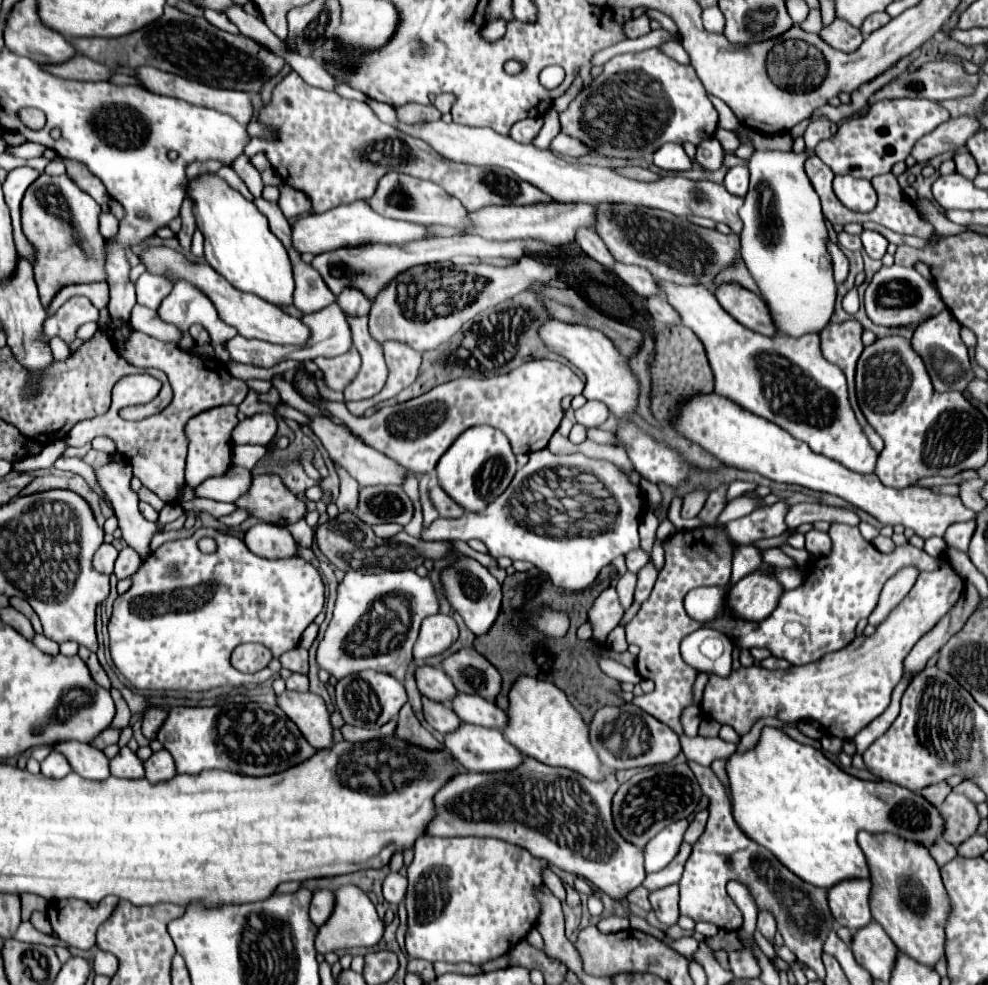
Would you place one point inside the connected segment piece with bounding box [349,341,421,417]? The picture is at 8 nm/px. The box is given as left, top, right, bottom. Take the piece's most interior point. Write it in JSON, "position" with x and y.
{"position":[403,362]}

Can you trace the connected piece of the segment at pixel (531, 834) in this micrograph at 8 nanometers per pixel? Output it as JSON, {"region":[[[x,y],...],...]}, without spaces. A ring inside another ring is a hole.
{"region":[[[527,757],[527,761],[509,773],[467,773],[453,777],[435,797],[433,797],[433,819],[425,827],[425,835],[435,837],[495,837],[513,845],[527,849],[533,857],[545,859],[555,867],[569,871],[573,875],[589,879],[597,889],[607,893],[615,901],[625,901],[627,895],[637,889],[645,879],[643,851],[627,843],[613,827],[611,819],[611,799],[619,783],[615,775],[609,775],[603,783],[587,781],[583,775],[563,769],[541,765],[539,761]]]}

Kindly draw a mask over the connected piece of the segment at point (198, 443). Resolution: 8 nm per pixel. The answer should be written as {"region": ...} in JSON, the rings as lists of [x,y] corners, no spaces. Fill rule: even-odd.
{"region":[[[223,405],[215,409],[207,409],[193,417],[187,423],[187,437],[189,437],[189,453],[187,453],[187,469],[185,469],[185,481],[191,487],[197,487],[209,477],[223,475],[231,465],[231,431],[239,423],[237,419],[237,407],[235,405]]]}

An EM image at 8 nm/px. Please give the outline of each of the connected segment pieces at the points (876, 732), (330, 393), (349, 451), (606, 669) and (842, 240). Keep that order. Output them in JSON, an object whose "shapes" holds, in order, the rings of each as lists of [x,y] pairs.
{"shapes":[[[[901,679],[899,685],[897,685],[895,691],[893,691],[891,705],[885,709],[885,713],[879,715],[875,721],[871,721],[867,727],[863,727],[863,729],[855,735],[853,743],[855,743],[857,751],[855,751],[855,755],[853,755],[853,767],[863,769],[863,759],[861,759],[861,755],[865,753],[865,749],[897,719],[897,715],[899,715],[899,699],[901,699],[901,695],[903,695],[903,691],[905,691],[907,685],[909,685],[909,681],[907,681],[907,679]]],[[[310,374],[310,375],[312,377],[314,377],[315,383],[316,383],[322,397],[324,397],[328,400],[331,400],[331,401],[346,403],[346,400],[344,398],[343,393],[339,393],[339,392],[336,392],[336,391],[333,391],[332,389],[329,389],[329,387],[327,387],[325,385],[325,382],[323,381],[322,378],[317,378],[313,374]]],[[[313,415],[311,421],[309,421],[309,427],[321,439],[321,443],[329,451],[331,459],[341,463],[349,471],[349,475],[357,479],[359,487],[369,487],[369,485],[401,485],[403,483],[403,477],[405,477],[407,469],[403,469],[401,465],[397,465],[395,461],[391,461],[389,457],[385,457],[377,449],[365,445],[361,439],[351,435],[345,427],[335,425],[333,421],[329,421],[327,417],[321,417],[321,415]]],[[[601,657],[599,665],[601,665],[603,673],[609,673],[609,677],[613,677],[613,679],[617,679],[621,683],[633,683],[633,685],[637,685],[641,681],[641,677],[639,677],[639,673],[637,673],[635,667],[629,669],[629,667],[625,667],[625,665],[609,659],[609,657]]],[[[841,231],[837,235],[837,241],[839,241],[839,247],[841,249],[847,249],[847,251],[861,251],[863,245],[861,245],[861,239],[857,235],[849,235],[845,231]]]]}

